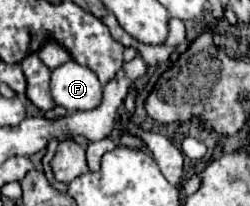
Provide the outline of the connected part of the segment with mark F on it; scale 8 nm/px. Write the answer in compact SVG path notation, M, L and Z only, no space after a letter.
M73 59L51 71L51 95L67 111L89 111L101 103L103 87L97 75Z

